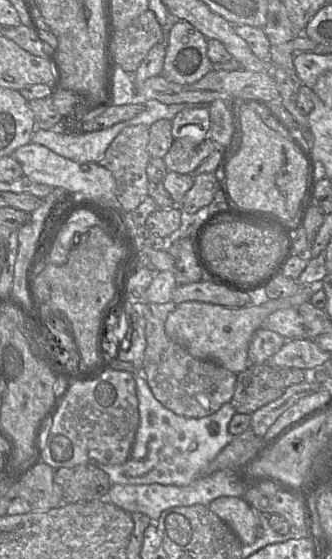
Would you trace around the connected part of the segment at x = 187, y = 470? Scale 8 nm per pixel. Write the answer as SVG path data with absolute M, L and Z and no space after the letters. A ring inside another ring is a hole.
M136 371L133 375L140 420L130 457L122 465L95 465L108 475L111 485L187 486L198 477L210 475L208 465L234 439L228 430L231 419L237 413L233 405L225 403L215 413L202 418L180 416L165 408L154 397L142 371ZM213 422L219 425L215 435L208 431Z

